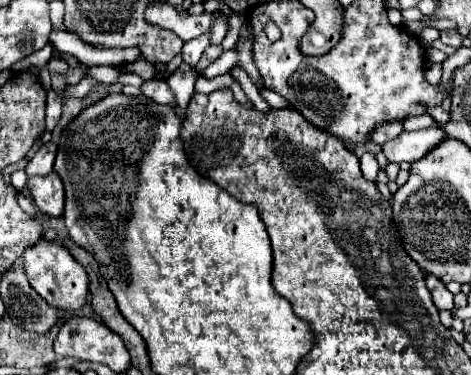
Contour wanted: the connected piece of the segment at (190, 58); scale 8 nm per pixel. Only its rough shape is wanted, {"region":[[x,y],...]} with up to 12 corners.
{"region":[[200,35],[182,47],[184,63],[196,65],[210,37]]}

